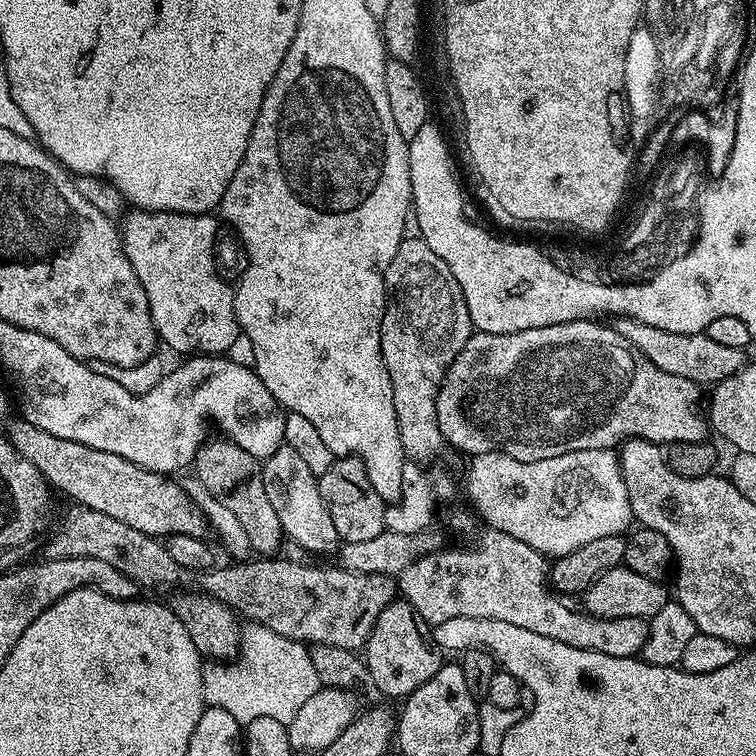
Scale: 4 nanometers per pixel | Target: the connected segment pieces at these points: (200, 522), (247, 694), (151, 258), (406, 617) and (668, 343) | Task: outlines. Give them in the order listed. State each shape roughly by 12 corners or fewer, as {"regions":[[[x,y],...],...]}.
{"regions":[[[23,418],[8,440],[77,505],[205,539],[189,489]],[[248,622],[204,702],[289,725],[322,687],[309,649]],[[212,214],[122,223],[156,335],[228,354],[242,333]],[[403,598],[378,615],[362,649],[384,696],[407,698],[442,663]],[[629,316],[614,327],[666,374],[714,386],[745,349],[707,332],[674,334]]]}

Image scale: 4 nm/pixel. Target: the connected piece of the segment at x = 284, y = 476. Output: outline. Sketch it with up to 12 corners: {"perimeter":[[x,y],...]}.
{"perimeter":[[283,443],[262,475],[285,537],[308,554],[341,543],[320,481]]}

